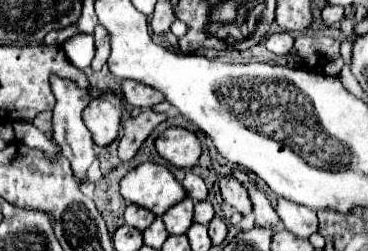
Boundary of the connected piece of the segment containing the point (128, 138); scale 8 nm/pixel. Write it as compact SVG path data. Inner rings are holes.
M142 111L136 117L130 117L122 123L122 137L118 143L118 157L122 161L130 161L136 151L142 147L144 139L152 133L156 125L166 121L166 115L154 113L154 111Z

